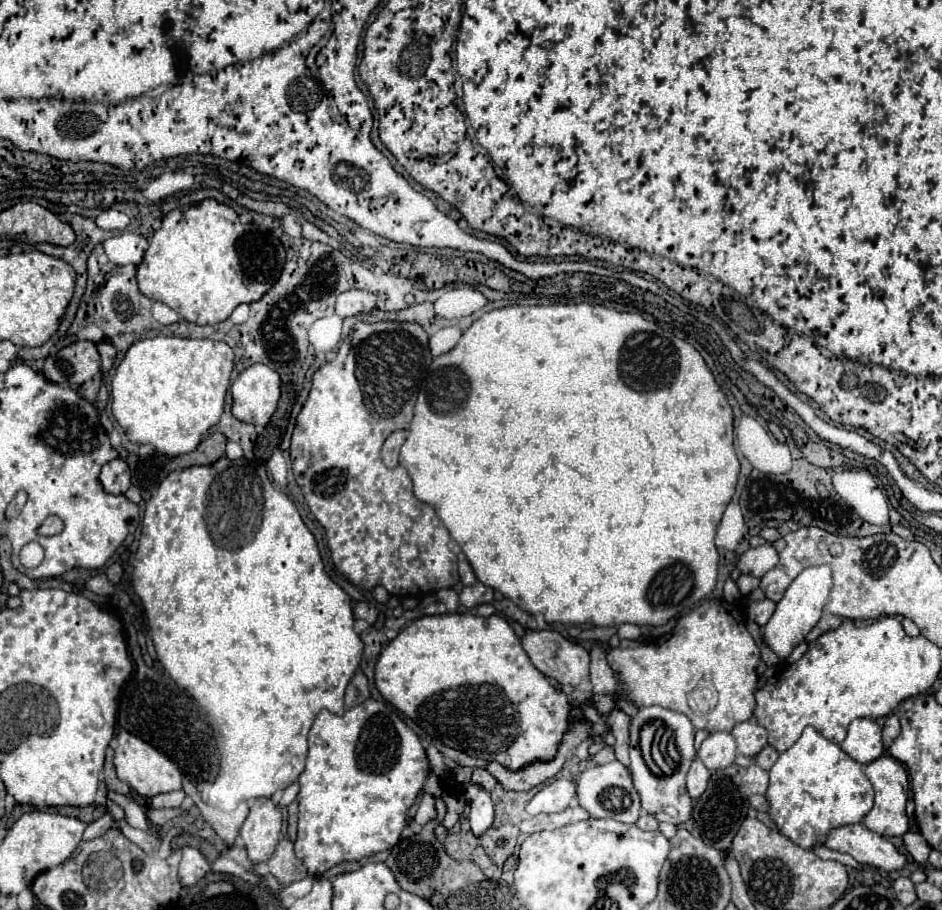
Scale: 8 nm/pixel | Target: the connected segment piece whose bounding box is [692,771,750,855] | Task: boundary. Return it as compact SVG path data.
M716 771L710 777L710 787L704 791L704 795L696 801L694 809L692 809L692 817L700 829L702 841L714 849L720 849L724 855L728 855L728 847L732 845L732 839L736 835L736 831L740 829L740 825L744 823L746 815L748 815L748 801L740 795L738 787L732 783L732 779L724 773L724 771Z

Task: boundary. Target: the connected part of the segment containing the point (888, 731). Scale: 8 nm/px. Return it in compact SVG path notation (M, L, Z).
M888 715L886 717L886 723L882 727L882 741L884 741L884 747L888 749L890 743L898 737L900 733L900 723L898 723L898 717L896 715Z

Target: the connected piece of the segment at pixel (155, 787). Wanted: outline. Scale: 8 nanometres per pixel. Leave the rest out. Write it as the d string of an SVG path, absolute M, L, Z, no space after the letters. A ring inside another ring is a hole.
M126 729L118 731L116 741L118 741L118 747L116 747L116 755L114 755L114 767L116 767L118 779L128 783L136 793L140 793L144 797L154 797L158 793L182 789L178 765L174 761L170 761L166 755L158 753L158 749L154 749L152 745L148 745L140 737L128 733Z

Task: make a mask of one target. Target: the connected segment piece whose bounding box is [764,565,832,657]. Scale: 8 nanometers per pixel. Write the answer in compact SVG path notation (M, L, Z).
M826 565L808 567L790 583L784 597L778 601L774 615L770 617L770 621L764 627L764 639L778 657L788 657L792 653L792 649L798 643L802 643L806 639L806 635L810 633L810 629L820 621L822 609L830 597L830 589L832 589L832 571Z

